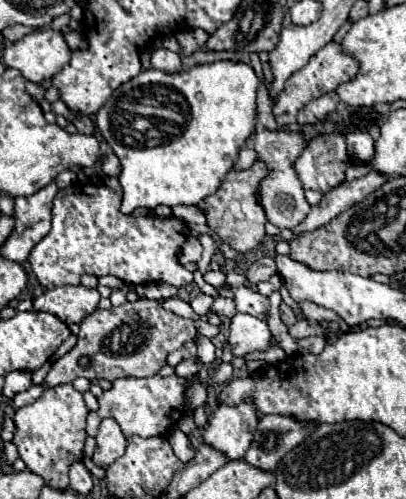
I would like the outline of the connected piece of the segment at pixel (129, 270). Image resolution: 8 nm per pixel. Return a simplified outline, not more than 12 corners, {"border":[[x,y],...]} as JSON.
{"border":[[108,186],[62,188],[30,252],[46,288],[84,272],[192,284],[176,216],[126,216]]}

